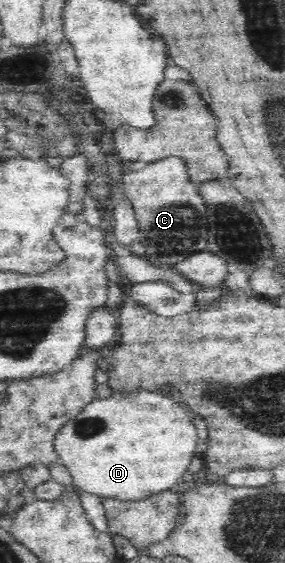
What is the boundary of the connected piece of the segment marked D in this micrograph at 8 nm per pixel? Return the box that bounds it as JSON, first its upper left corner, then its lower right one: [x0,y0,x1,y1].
[54,391,197,502]

